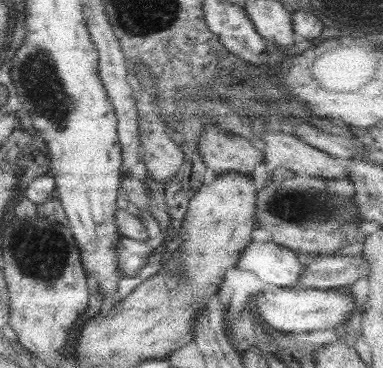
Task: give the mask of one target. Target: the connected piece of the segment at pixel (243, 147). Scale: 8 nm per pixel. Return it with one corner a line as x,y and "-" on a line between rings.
217,122
206,123
198,152
204,165
214,171
216,176
238,173
252,178
256,166
264,160
263,151
240,136
226,135

